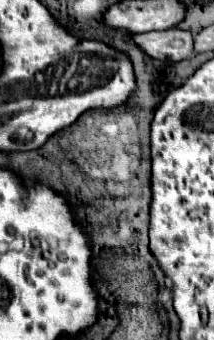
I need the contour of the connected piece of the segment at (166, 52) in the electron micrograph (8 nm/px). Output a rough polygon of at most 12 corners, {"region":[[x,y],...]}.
{"region":[[169,28],[133,34],[155,60],[193,56],[193,34]]}

